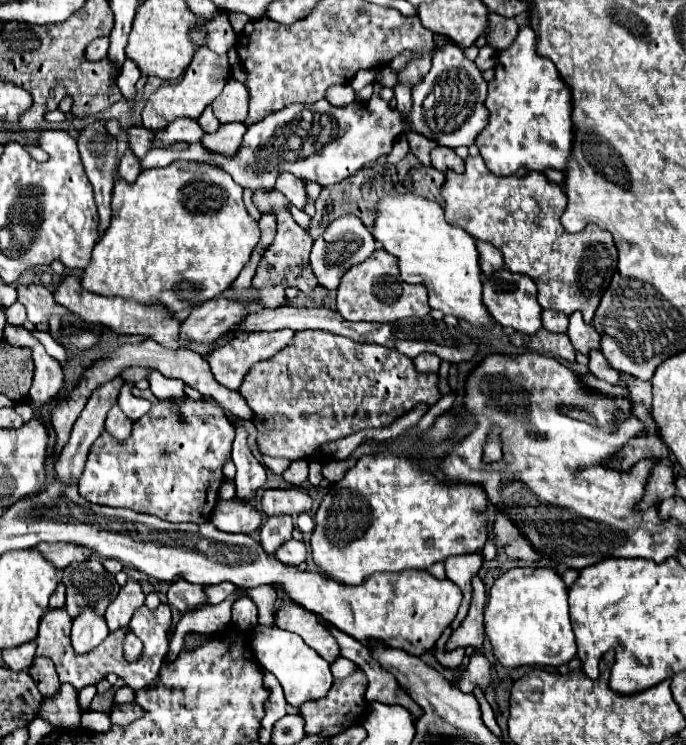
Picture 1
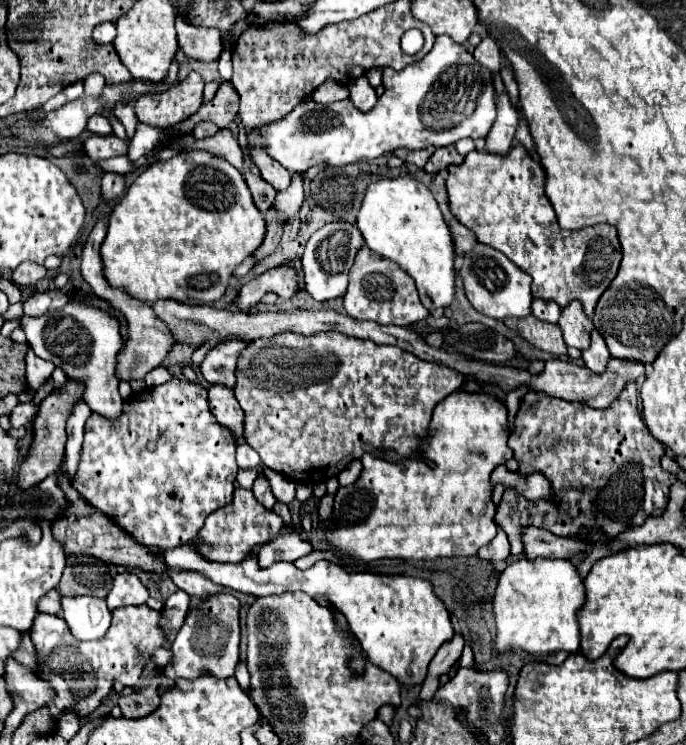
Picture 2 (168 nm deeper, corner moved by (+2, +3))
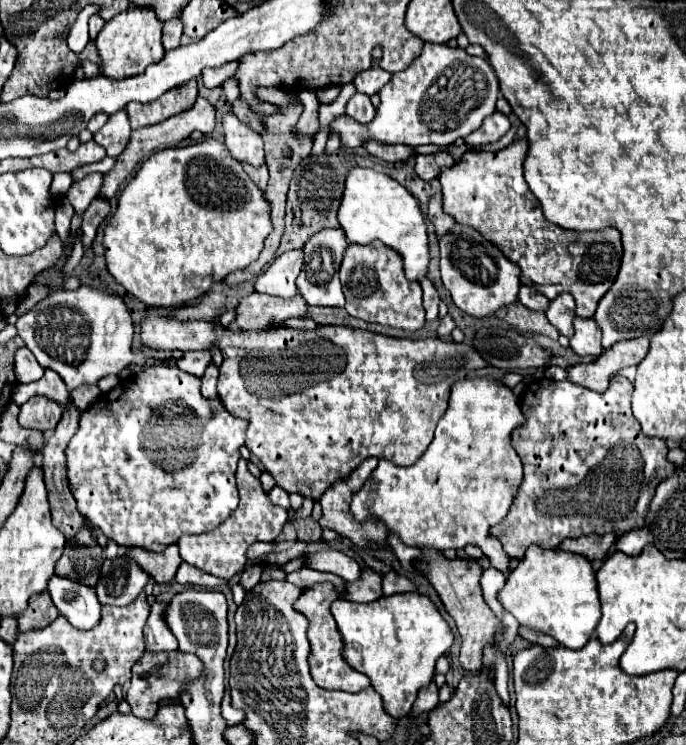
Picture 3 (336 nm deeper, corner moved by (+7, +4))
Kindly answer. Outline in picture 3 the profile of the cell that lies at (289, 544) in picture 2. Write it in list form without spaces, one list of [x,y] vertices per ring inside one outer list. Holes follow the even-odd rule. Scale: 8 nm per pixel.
[[[259,561],[259,563],[249,563],[249,565],[243,569],[239,583],[241,583],[247,591],[251,591],[251,589],[253,589],[253,587],[261,581],[261,573],[263,573],[265,565],[267,565],[265,561]]]

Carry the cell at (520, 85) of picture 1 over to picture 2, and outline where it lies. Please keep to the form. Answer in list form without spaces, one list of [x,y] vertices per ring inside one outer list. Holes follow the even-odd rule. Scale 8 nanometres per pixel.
[[[500,94],[496,100],[496,106],[498,106],[498,118],[486,136],[486,148],[492,154],[504,156],[510,150],[510,142],[518,128],[518,112],[510,104],[508,94]]]

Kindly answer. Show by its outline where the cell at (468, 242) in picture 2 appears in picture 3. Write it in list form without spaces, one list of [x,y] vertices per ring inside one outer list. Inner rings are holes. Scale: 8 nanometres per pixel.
[[[431,199],[429,201],[429,211],[427,211],[427,217],[429,221],[435,225],[435,231],[439,237],[447,235],[447,231],[451,231],[451,227],[455,227],[455,219],[451,219],[451,215],[447,215],[443,209],[441,209],[441,201],[439,199]]]

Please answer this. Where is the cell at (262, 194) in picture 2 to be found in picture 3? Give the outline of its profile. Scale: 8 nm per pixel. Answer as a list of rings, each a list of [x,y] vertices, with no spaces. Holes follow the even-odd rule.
[[[243,165],[243,169],[247,171],[247,175],[251,175],[251,179],[253,179],[253,183],[261,189],[261,191],[265,191],[267,189],[267,181],[269,181],[269,175],[267,175],[267,167],[263,165],[263,167],[245,167]]]

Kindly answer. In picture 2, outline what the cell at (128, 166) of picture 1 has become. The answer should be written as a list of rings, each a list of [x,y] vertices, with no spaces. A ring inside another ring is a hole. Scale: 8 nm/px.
[[[104,174],[102,176],[102,200],[104,202],[112,202],[124,196],[124,178],[120,174]]]

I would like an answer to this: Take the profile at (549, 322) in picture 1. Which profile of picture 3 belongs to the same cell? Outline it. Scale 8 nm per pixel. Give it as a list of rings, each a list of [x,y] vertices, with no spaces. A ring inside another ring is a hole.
[[[521,285],[521,291],[519,291],[519,301],[527,307],[527,309],[531,309],[531,311],[547,311],[547,307],[549,307],[549,299],[545,297],[545,295],[541,295],[541,293],[537,293],[533,287],[525,287],[525,285]]]

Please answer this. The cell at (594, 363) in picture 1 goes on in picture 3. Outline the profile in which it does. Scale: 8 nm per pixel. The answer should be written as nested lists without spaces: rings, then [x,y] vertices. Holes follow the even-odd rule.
[[[575,317],[575,335],[571,337],[571,349],[581,357],[599,357],[601,347],[601,331],[593,319]]]

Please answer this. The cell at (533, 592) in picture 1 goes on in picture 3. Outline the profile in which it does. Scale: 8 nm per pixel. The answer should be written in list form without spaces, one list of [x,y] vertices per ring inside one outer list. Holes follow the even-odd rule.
[[[537,545],[529,547],[519,565],[509,573],[505,587],[499,591],[499,601],[519,625],[547,633],[567,649],[583,647],[591,639],[601,617],[591,563],[581,555],[541,549]]]

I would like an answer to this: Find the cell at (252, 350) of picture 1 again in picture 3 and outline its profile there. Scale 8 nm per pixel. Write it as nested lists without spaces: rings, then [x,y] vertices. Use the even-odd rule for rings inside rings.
[[[187,351],[179,361],[177,361],[177,367],[181,371],[187,371],[195,377],[203,377],[205,369],[211,365],[211,353],[209,351]]]

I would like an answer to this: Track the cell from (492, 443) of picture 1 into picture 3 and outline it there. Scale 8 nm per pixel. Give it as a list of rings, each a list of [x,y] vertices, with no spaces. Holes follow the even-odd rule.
[[[461,379],[451,387],[449,407],[437,423],[435,437],[427,451],[409,467],[393,465],[391,461],[379,461],[367,483],[351,499],[353,519],[367,521],[377,519],[385,525],[387,533],[395,533],[409,547],[431,547],[437,551],[463,549],[465,545],[477,545],[499,571],[509,569],[509,557],[505,555],[499,539],[493,539],[491,527],[499,523],[515,497],[515,491],[523,479],[521,459],[509,443],[509,435],[515,425],[523,421],[519,399],[509,387],[493,379]]]

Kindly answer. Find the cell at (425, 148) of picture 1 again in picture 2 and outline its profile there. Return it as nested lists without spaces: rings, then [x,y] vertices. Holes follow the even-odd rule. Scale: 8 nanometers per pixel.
[[[402,148],[402,150],[396,150],[392,154],[396,158],[400,158],[400,160],[404,160],[404,162],[410,162],[410,164],[416,164],[418,168],[424,168],[424,164],[432,156],[432,152],[434,152],[434,148],[420,148],[420,150],[406,150],[406,148]]]

